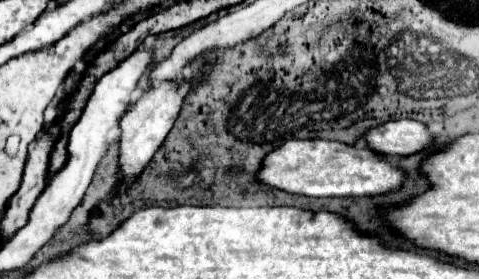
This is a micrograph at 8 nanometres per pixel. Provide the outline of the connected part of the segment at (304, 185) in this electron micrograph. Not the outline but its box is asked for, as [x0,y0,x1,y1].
[259,140,405,198]

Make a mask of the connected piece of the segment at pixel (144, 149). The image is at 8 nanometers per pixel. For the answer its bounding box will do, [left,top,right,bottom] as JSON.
[117,82,181,180]

